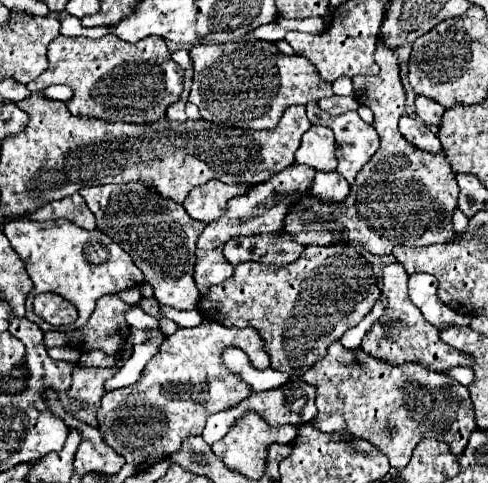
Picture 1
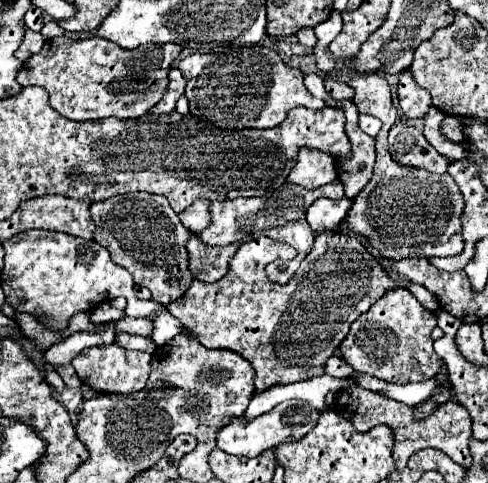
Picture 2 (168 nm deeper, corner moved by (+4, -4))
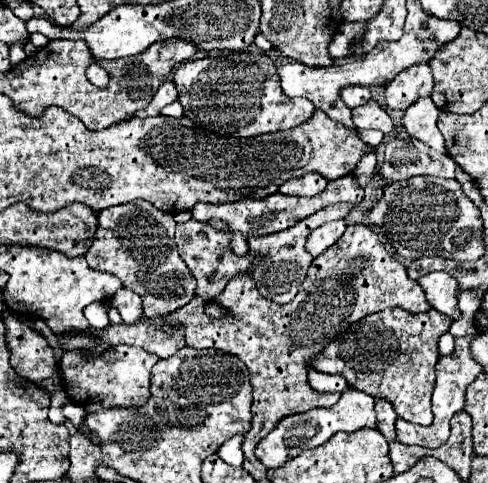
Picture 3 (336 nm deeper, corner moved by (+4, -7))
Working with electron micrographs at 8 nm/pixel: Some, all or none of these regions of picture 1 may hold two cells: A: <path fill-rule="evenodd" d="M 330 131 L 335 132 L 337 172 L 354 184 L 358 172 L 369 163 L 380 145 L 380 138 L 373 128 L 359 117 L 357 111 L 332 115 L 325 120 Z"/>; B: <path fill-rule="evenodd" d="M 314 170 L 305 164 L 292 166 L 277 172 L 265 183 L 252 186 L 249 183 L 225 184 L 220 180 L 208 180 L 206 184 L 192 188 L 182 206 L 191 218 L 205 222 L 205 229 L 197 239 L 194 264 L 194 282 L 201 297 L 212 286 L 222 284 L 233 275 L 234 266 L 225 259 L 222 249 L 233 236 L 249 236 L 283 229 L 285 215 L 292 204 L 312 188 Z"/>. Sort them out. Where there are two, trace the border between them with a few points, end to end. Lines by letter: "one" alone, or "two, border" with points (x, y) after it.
A: one
B: two, border (252, 186), (244, 193), (235, 195), (227, 203), (225, 213), (206, 225)

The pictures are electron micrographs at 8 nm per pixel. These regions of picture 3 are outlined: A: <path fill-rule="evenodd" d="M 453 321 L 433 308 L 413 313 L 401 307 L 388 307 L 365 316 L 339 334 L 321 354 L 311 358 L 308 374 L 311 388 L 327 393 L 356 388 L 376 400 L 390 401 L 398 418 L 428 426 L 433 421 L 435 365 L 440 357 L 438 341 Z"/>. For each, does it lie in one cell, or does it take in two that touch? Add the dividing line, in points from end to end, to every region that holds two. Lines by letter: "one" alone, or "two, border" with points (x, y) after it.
A: two, border (311, 368), (317, 368), (322, 372), (341, 374), (349, 386)

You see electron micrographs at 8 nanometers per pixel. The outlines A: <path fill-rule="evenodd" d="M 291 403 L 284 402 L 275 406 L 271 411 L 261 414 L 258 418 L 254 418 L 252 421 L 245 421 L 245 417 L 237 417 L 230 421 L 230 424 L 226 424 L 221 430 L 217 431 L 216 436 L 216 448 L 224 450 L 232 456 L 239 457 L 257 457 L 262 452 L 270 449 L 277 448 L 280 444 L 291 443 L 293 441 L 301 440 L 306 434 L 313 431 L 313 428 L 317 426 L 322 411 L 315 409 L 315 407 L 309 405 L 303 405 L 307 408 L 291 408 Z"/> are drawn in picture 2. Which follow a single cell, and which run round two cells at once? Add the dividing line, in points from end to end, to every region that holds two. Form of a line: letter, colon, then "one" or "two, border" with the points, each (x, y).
A: one

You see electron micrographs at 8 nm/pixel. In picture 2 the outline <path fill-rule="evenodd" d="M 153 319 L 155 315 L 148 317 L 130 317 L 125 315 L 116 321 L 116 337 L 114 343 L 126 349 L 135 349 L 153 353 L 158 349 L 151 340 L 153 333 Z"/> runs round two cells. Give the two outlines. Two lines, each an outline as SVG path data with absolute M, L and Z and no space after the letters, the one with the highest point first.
M125 315L116 321L116 334L129 333L136 336L150 337L153 333L153 319L155 315L148 317L130 317Z
M129 333L116 334L114 343L126 349L135 349L153 353L158 349L151 337L136 336Z

